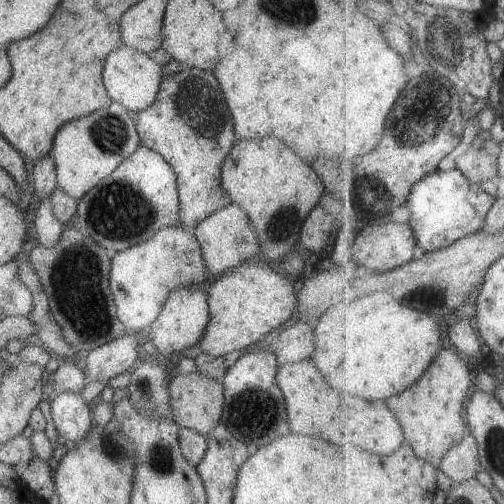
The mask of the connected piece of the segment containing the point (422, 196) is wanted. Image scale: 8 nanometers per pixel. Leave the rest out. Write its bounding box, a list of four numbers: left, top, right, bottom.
[404,167,496,254]

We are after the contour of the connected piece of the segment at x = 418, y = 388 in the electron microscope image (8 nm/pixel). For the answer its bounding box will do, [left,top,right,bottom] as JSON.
[387,347,471,468]

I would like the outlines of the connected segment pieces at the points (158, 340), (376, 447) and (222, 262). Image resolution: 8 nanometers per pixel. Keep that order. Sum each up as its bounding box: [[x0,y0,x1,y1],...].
[[146,287,209,359],[276,357,405,454],[192,202,260,279]]

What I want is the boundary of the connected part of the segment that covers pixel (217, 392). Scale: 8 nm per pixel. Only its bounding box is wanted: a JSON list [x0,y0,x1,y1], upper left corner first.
[168,371,224,434]

